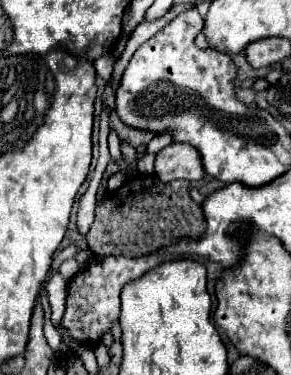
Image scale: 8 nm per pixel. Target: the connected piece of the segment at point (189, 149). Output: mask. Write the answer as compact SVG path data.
M171 142L155 156L155 176L163 182L171 180L201 180L203 178L201 154L191 144Z

